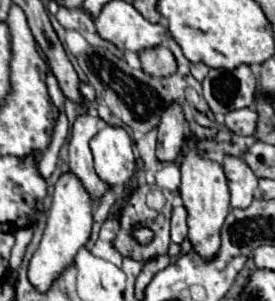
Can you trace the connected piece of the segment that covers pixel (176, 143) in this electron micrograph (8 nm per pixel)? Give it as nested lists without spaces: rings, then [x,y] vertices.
[[[170,103],[164,109],[164,115],[158,125],[158,149],[156,155],[160,161],[176,161],[184,145],[184,131],[188,129],[188,121],[180,111],[178,103]]]

